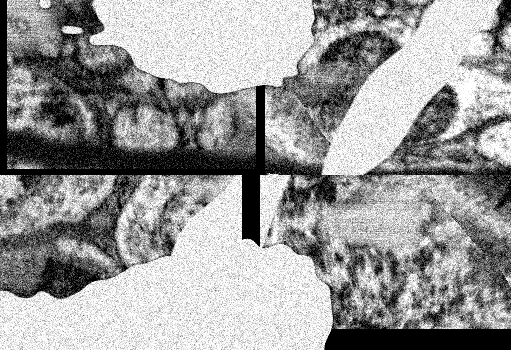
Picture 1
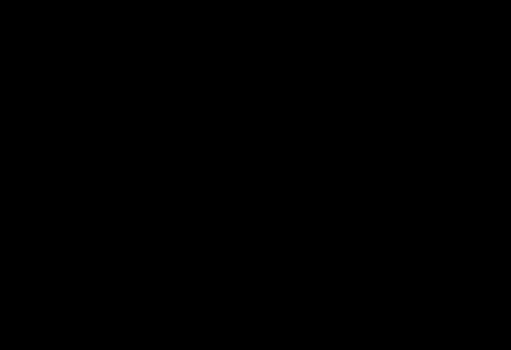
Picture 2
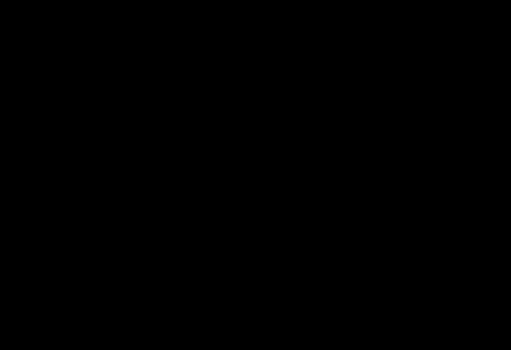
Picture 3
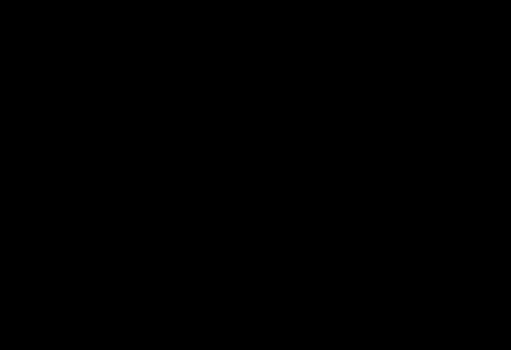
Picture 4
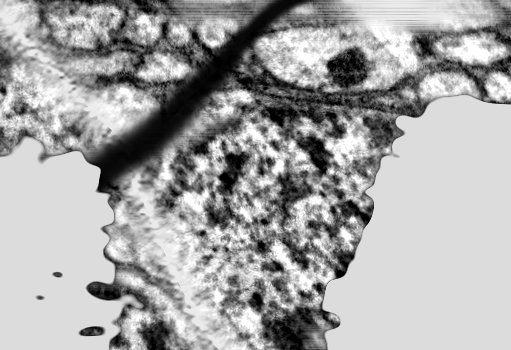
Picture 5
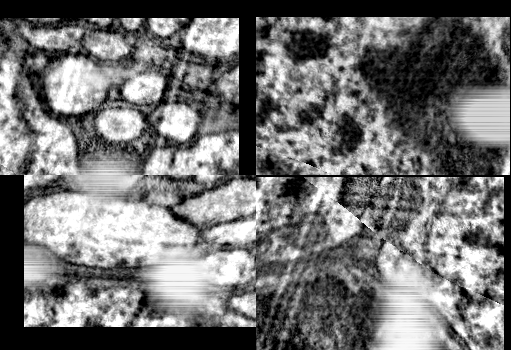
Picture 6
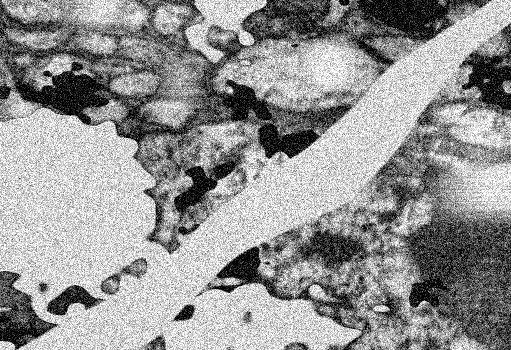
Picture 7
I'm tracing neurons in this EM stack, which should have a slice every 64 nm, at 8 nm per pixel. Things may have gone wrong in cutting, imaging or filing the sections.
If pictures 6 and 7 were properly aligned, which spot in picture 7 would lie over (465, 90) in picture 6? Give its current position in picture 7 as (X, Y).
(504, 263)

